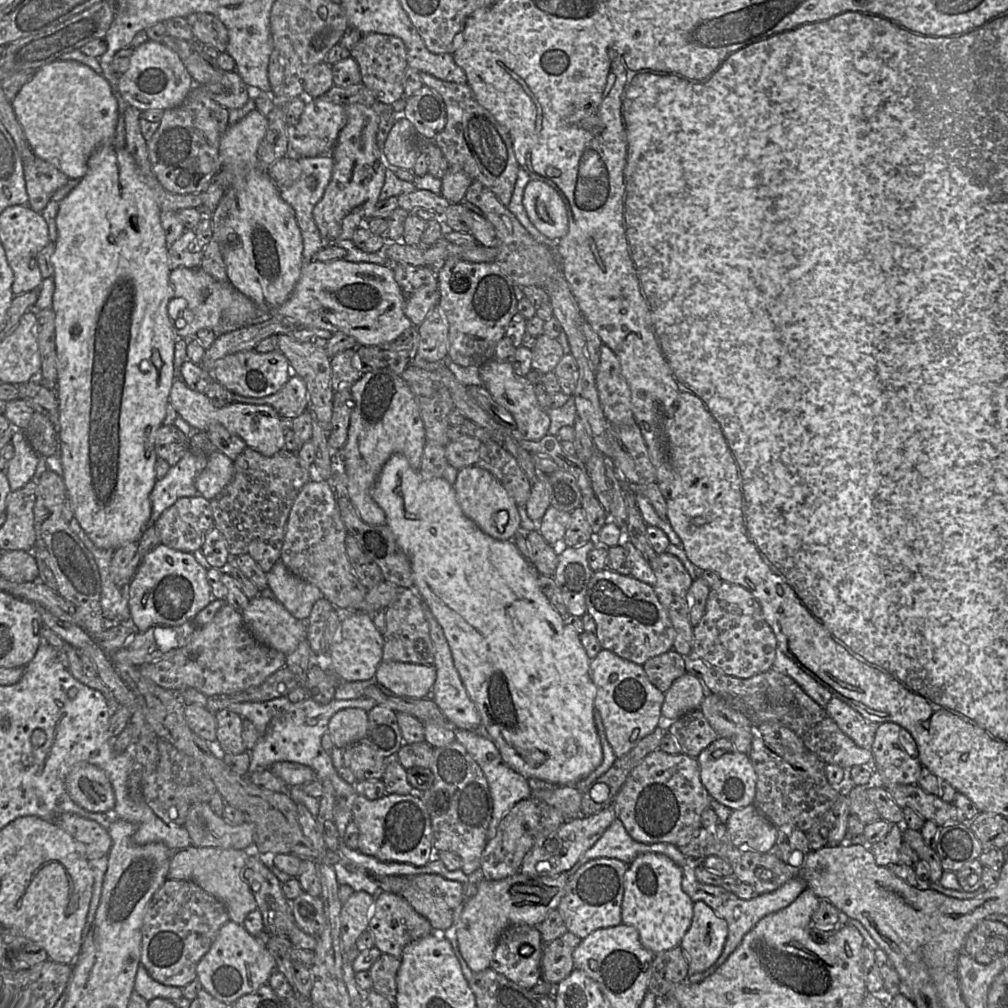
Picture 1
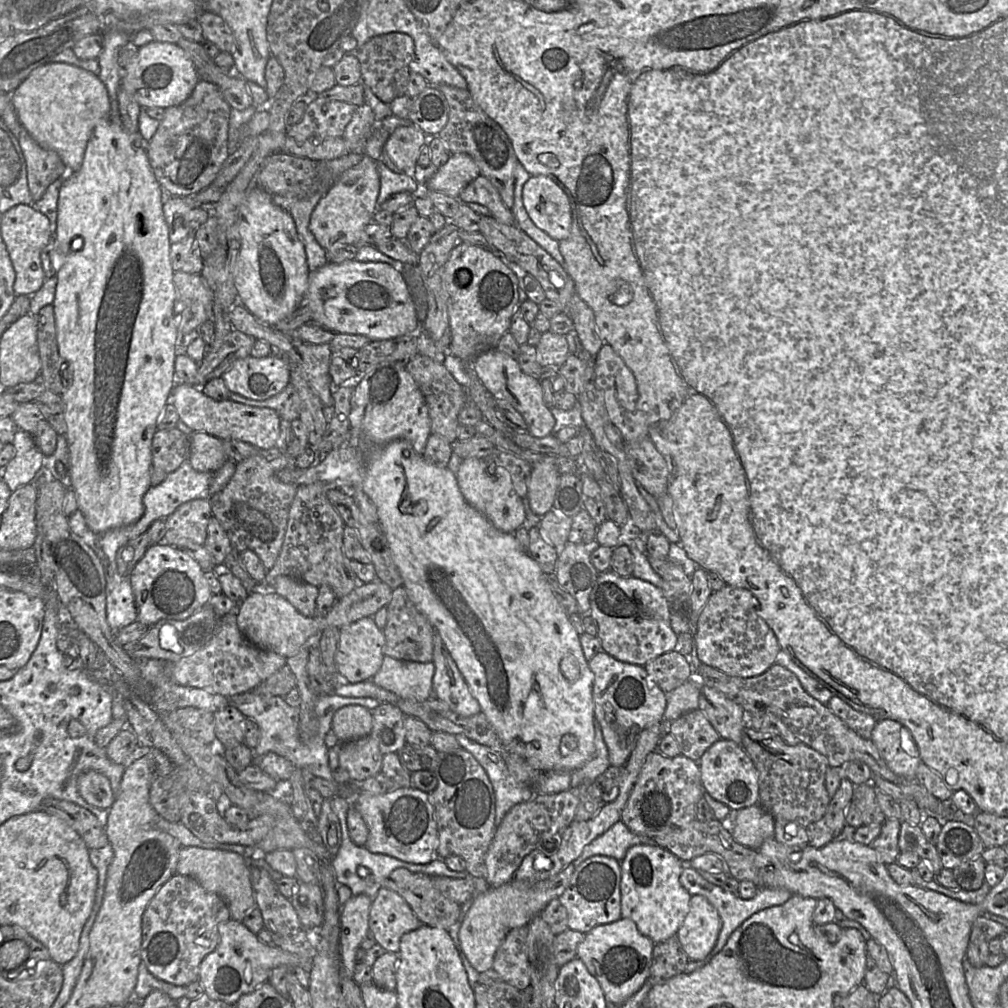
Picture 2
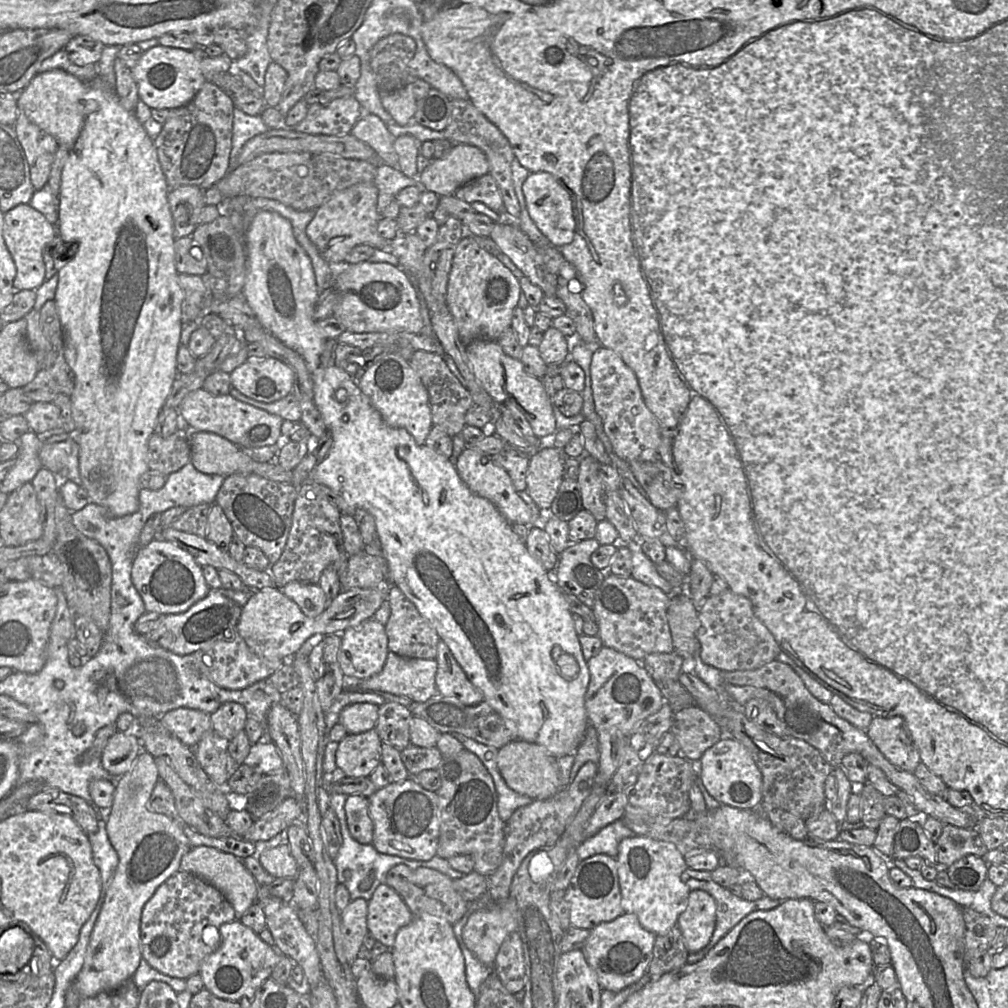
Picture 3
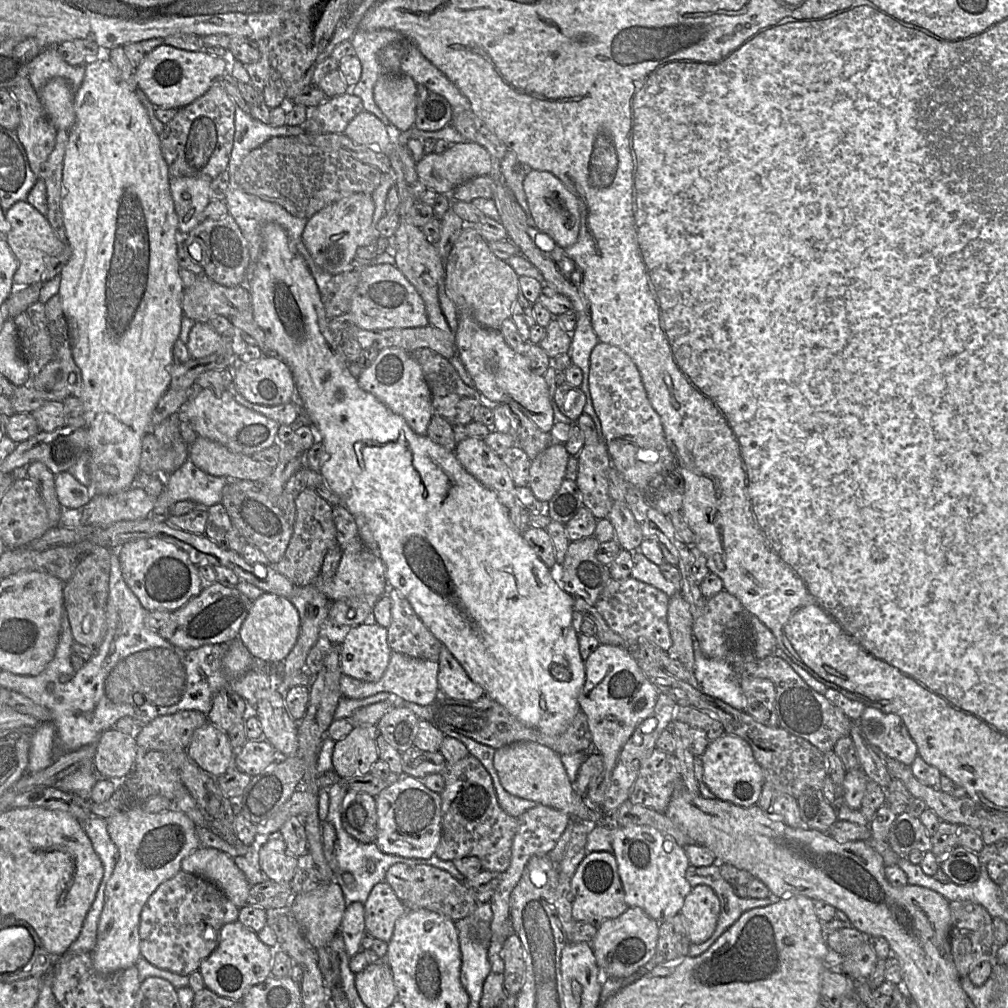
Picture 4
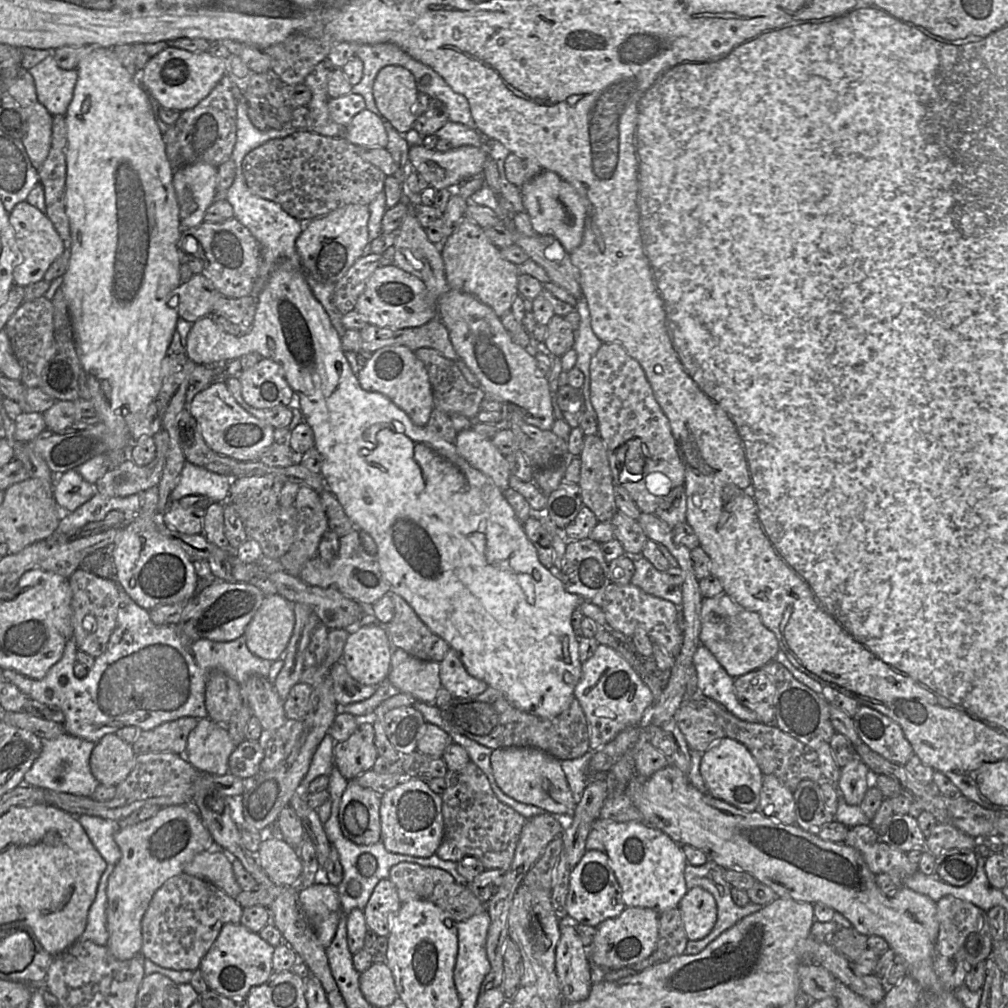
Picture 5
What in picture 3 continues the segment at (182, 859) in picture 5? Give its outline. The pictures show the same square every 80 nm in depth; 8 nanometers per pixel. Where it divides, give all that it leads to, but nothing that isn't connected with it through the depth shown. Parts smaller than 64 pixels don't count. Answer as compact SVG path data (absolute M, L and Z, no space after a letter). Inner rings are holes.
M141 750L129 770L116 779L112 806L100 809L107 812L106 832L119 859L92 930L84 964L74 980L81 997L109 992L132 980L142 959L142 909L157 888L180 871L181 858L191 848L179 819L148 809L148 801L159 779L154 757Z

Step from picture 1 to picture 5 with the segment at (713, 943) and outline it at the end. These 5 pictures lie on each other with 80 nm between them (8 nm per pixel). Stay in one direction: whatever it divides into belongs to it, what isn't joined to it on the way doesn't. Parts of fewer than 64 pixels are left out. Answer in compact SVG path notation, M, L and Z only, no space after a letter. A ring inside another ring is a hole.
M700 887L688 890L678 907L689 941L705 938L714 928L717 920L717 905L708 891Z

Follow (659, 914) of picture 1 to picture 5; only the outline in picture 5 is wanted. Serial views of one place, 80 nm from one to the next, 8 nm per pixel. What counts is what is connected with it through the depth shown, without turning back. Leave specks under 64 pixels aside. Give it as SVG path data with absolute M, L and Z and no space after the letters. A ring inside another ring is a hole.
M598 818L592 829L599 833L605 846L609 866L621 887L626 908L650 908L661 914L679 906L688 891L684 878L688 862L679 844L661 830L644 823L615 822Z

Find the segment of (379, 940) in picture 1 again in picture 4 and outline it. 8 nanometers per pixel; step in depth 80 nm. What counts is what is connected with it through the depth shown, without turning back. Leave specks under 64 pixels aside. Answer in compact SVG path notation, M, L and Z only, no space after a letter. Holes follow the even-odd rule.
M386 881L379 882L364 903L365 930L375 939L388 943L393 935L396 920L407 910L391 886Z

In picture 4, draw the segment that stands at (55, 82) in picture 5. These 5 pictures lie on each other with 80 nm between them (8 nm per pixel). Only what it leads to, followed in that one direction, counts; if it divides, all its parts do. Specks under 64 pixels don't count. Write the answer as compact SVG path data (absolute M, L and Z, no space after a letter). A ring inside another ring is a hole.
M56 47L43 50L28 67L28 78L37 94L53 78L66 80L75 94L84 79L84 74L85 65L67 64L58 54Z

